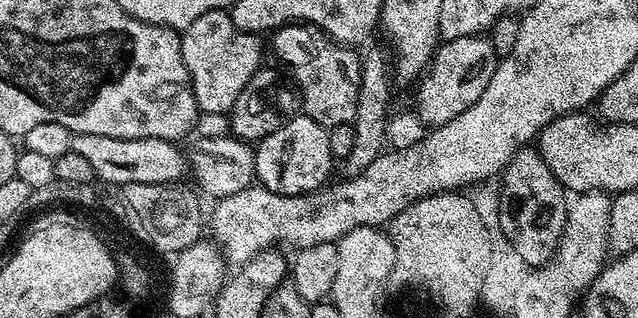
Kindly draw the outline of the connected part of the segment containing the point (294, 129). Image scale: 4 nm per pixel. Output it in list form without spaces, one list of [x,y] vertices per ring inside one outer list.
[[[296,114],[292,120],[285,121],[279,128],[270,132],[265,139],[254,145],[254,179],[273,194],[281,194],[282,196],[306,196],[309,192],[320,191],[328,183],[327,175],[331,172],[331,164],[333,165],[327,134],[328,129],[322,128],[317,122],[313,122],[313,118]]]

